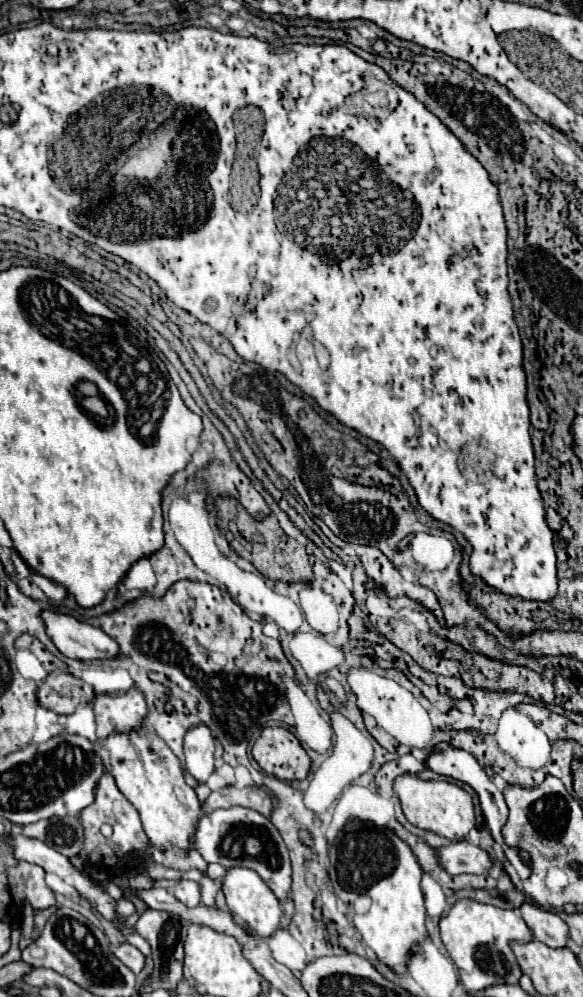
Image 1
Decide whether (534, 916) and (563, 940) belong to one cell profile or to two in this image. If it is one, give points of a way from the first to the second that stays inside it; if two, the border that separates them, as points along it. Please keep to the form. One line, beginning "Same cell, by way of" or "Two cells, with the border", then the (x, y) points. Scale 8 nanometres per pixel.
Same cell, by way of (548, 928)

